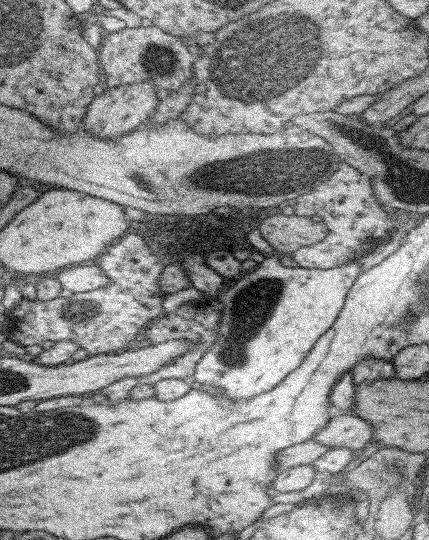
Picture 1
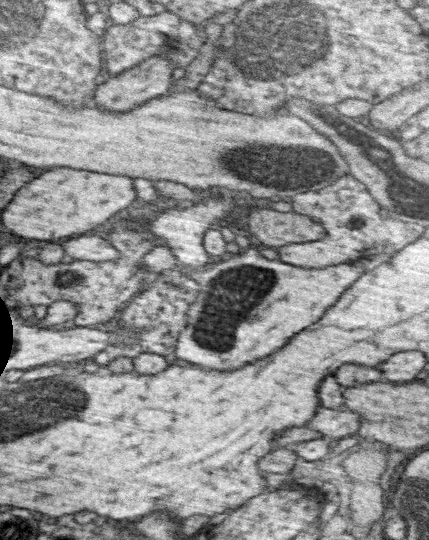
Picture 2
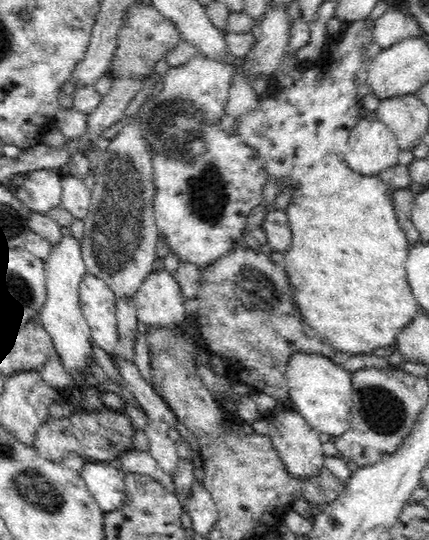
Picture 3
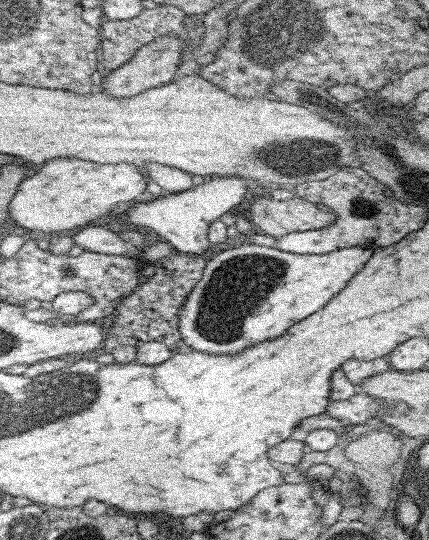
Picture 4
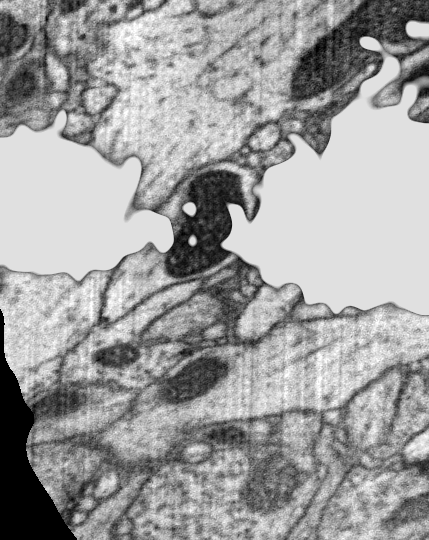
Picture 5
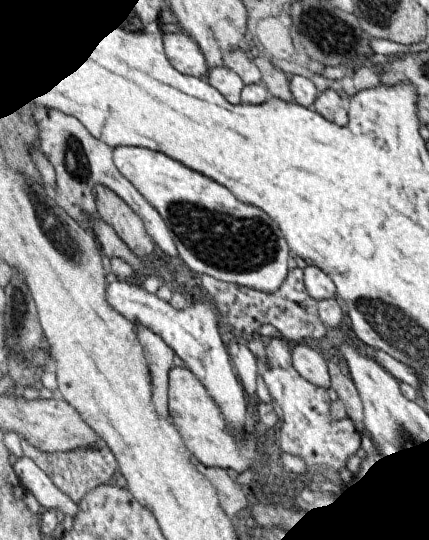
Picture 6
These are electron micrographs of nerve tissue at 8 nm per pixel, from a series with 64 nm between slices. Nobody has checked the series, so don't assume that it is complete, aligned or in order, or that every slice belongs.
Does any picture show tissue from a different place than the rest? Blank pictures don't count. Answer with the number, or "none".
3

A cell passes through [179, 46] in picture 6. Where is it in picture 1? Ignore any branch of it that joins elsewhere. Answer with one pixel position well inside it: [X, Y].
[410, 364]

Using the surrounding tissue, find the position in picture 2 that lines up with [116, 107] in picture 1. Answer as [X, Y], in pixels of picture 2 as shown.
[122, 90]

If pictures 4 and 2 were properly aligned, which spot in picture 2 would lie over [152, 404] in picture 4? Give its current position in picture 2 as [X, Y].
[144, 412]

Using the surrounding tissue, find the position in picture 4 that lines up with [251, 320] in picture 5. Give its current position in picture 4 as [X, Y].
[235, 190]

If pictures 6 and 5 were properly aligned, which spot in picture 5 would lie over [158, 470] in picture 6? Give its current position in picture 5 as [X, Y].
[427, 325]

